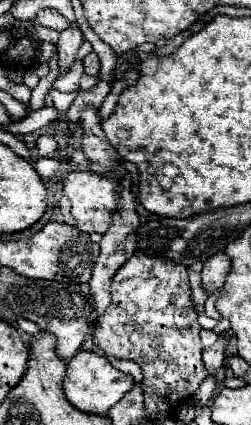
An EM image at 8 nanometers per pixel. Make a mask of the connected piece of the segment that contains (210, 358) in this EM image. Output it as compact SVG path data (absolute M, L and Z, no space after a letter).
M220 335L218 343L204 351L204 367L208 371L208 377L214 377L216 371L224 365L224 351L226 351L226 335Z

